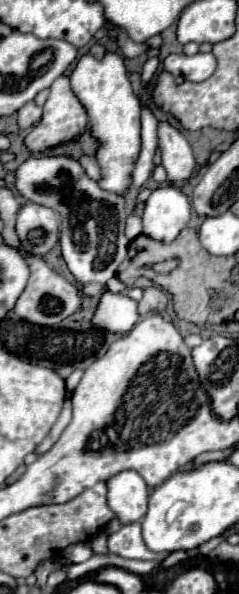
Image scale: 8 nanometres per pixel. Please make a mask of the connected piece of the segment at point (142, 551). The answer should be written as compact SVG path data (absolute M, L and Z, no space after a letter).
M140 522L126 524L116 534L110 534L108 550L110 554L116 552L116 556L120 558L136 558L136 560L154 560L156 558L156 554L150 552L142 540Z

